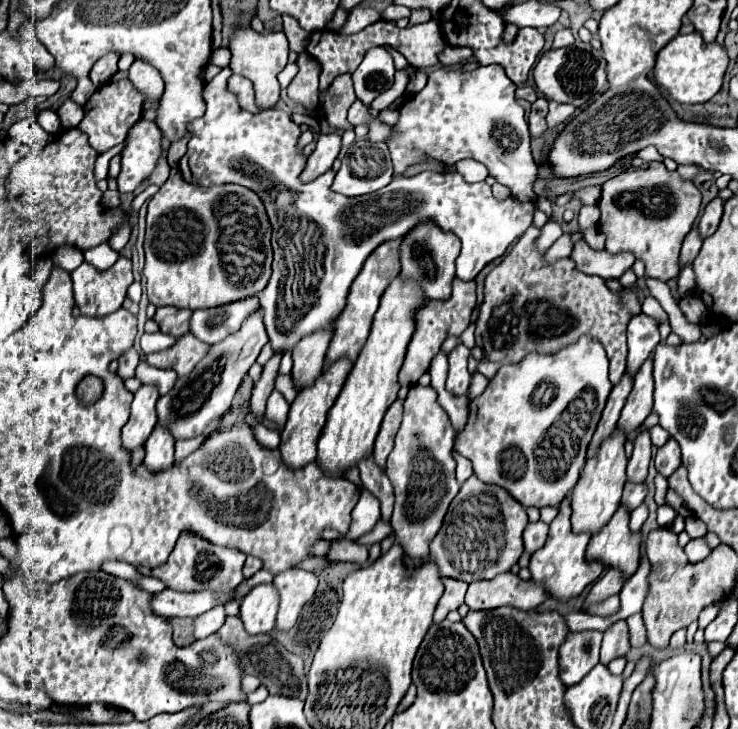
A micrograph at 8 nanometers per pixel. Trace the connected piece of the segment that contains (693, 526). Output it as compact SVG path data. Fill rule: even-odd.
M690 517L685 519L685 531L691 539L697 539L703 537L707 533L707 528L701 520Z

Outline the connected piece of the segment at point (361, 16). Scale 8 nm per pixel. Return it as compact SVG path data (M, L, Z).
M354 8L350 10L350 16L346 20L346 26L340 30L340 34L354 34L354 32L360 32L364 30L366 26L374 24L380 20L380 14L374 10L374 8Z

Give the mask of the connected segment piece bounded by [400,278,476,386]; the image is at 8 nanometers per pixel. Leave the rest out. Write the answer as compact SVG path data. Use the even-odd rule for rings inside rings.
M454 278L454 290L452 290L452 298L450 300L430 300L424 308L420 308L416 312L416 332L412 336L412 342L408 346L406 352L406 360L402 364L400 370L400 384L402 386L414 386L418 382L418 378L428 370L432 358L440 352L442 342L448 336L460 336L468 324L470 324L470 316L472 310L476 306L476 282L464 282Z

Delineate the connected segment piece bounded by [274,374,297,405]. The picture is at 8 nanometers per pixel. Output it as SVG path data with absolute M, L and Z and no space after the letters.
M278 374L275 380L274 389L283 394L285 399L289 401L289 405L291 405L296 398L297 391L295 390L294 384L289 375Z

